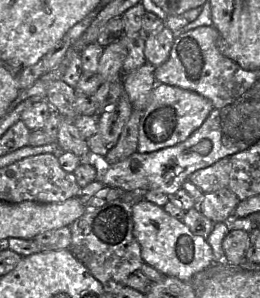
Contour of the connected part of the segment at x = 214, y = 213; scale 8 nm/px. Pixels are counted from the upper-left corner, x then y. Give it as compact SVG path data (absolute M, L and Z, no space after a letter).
M228 188L205 193L198 204L201 213L214 223L225 222L234 217L234 211L240 200Z

